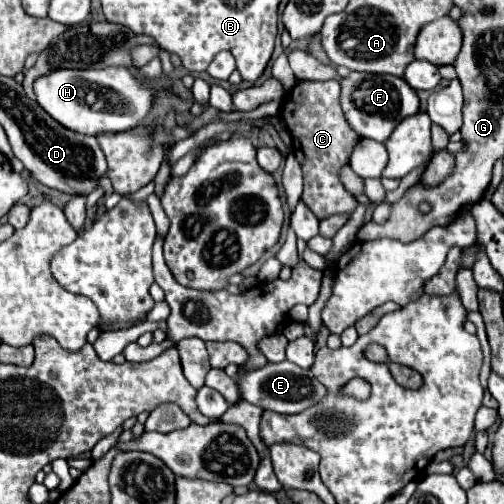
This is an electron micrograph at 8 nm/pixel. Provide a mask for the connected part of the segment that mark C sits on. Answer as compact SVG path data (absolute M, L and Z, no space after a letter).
M297 81L289 93L289 101L281 107L281 119L287 119L287 129L293 137L295 157L301 163L305 189L301 201L313 211L317 219L327 219L335 213L355 211L357 201L339 181L339 169L351 155L351 147L359 141L355 131L347 127L345 115L339 107L339 81Z

